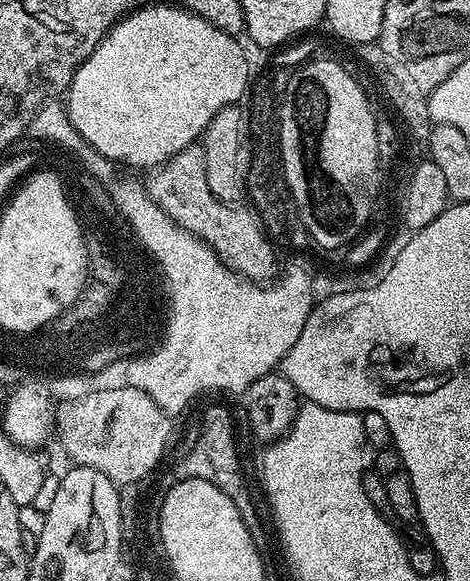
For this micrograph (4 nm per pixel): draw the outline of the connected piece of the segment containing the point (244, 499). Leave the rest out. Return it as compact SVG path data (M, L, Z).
M211 405L203 413L203 426L199 429L199 434L195 437L195 442L191 445L191 450L173 466L173 472L178 480L185 479L205 479L213 483L229 499L235 497L233 503L239 501L237 511L241 511L241 519L247 517L245 527L251 525L251 529L262 529L264 522L258 517L255 505L251 502L251 493L247 490L247 481L243 478L243 465L239 462L239 450L241 445L236 440L235 419L232 410L226 409L223 405Z

